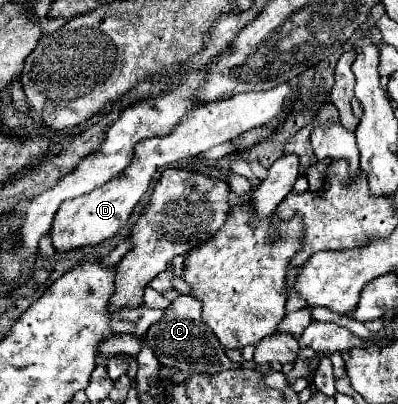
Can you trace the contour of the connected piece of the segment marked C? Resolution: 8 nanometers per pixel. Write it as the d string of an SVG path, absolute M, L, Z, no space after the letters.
M179 295L163 313L163 317L149 327L145 343L155 349L155 355L159 357L161 365L167 367L179 367L187 373L219 373L223 369L239 367L239 363L231 361L215 333L203 323L201 319L201 301L197 301L193 295Z

